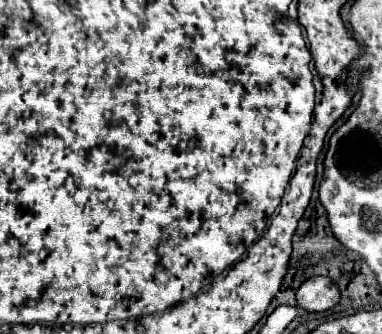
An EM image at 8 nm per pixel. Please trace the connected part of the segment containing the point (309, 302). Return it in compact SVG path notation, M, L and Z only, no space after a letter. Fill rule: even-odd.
M316 276L296 290L296 300L298 306L308 312L324 312L340 302L340 292L330 278Z

